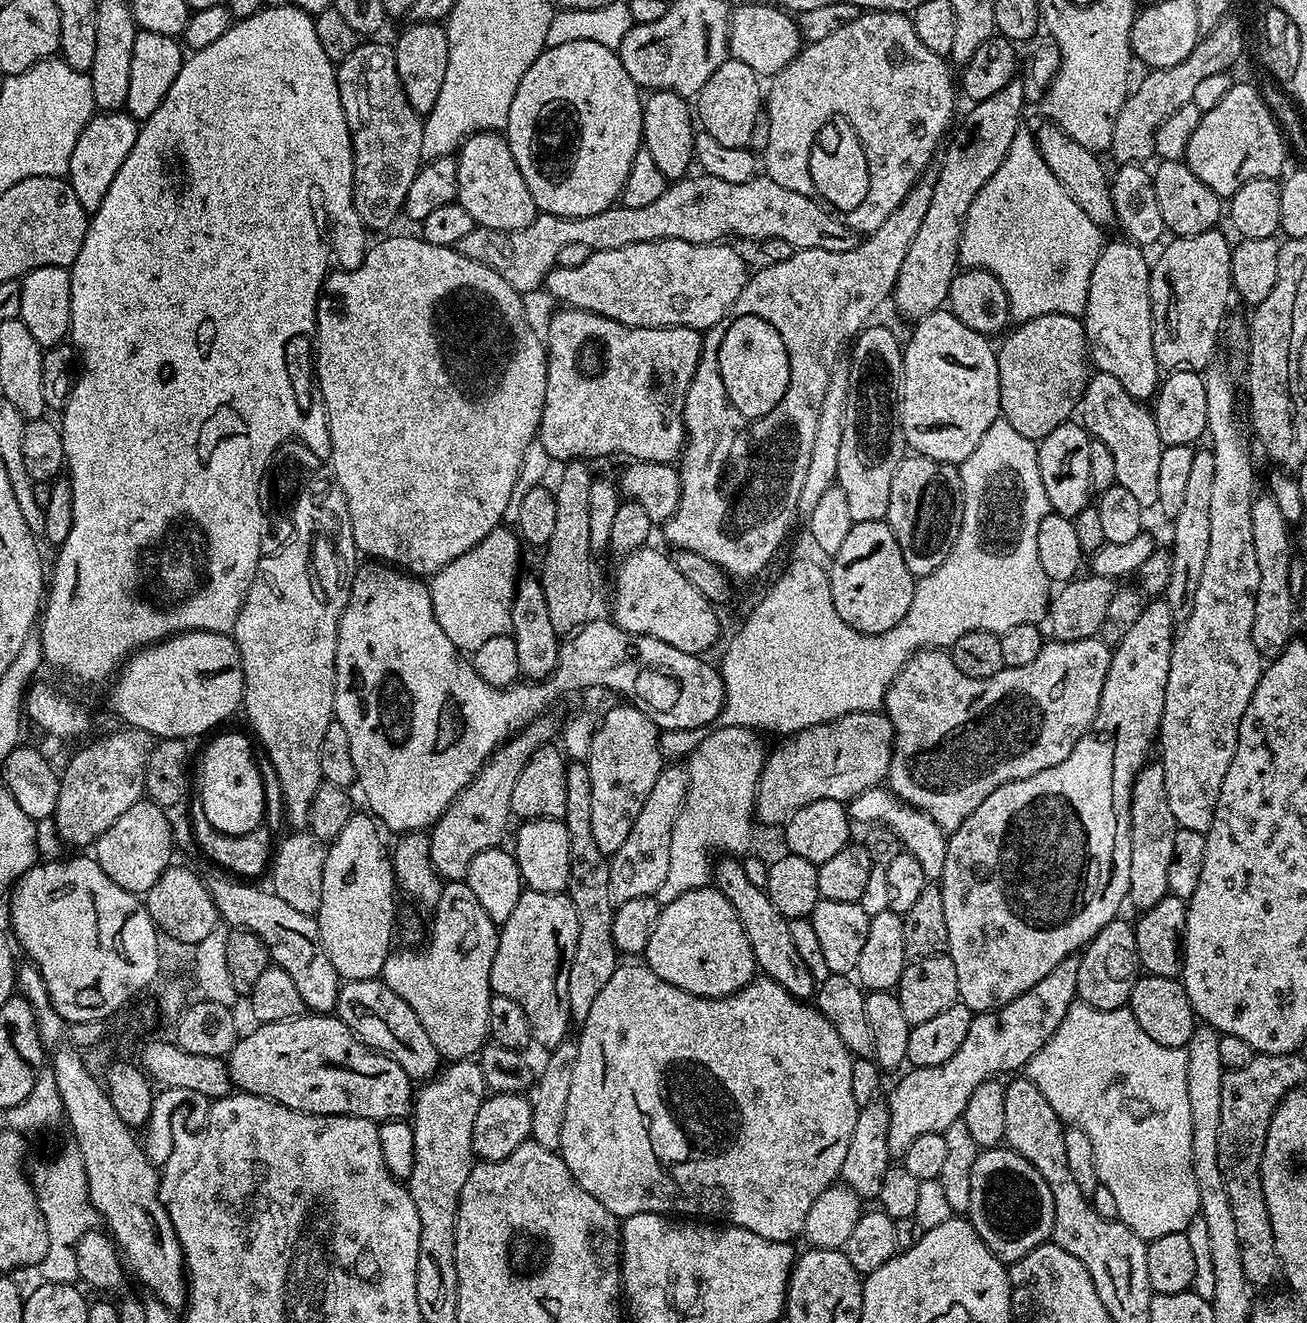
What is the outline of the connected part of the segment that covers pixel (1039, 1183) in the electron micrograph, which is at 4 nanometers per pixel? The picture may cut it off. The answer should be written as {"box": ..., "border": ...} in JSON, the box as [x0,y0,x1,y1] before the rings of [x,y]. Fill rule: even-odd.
{"box":[966,1174,1054,1266],"border":[[[1042,1174],[1036,1176],[970,1176],[970,1204],[966,1213],[967,1219],[972,1221],[974,1230],[986,1242],[986,1246],[992,1251],[998,1259],[1003,1260],[1005,1265],[1010,1266],[1015,1260],[1026,1258],[1030,1250],[1038,1246],[1049,1243],[1052,1239],[1052,1227],[1054,1226],[1054,1194],[1050,1194],[1050,1186],[1042,1179]]]}

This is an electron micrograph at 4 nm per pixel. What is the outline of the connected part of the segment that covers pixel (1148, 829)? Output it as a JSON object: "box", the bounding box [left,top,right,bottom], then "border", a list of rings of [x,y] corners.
{"box":[1127,762,1178,910],"border":[[[1158,762],[1145,763],[1144,767],[1137,772],[1136,780],[1132,783],[1132,805],[1130,806],[1130,886],[1128,887],[1127,903],[1129,905],[1133,904],[1136,910],[1158,906],[1158,902],[1162,902],[1162,898],[1169,895],[1168,876],[1170,858],[1174,854],[1174,834],[1176,833],[1177,827],[1178,825],[1174,814],[1170,814],[1170,802],[1166,802],[1166,774],[1164,773],[1164,767]]]}

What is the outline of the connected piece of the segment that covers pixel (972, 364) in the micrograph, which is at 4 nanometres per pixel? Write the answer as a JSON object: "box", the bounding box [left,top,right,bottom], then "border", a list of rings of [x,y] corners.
{"box":[898,310,1001,466],"border":[[[951,310],[926,314],[915,321],[913,328],[916,329],[912,337],[903,345],[904,378],[900,381],[898,401],[904,443],[915,455],[959,466],[974,454],[974,446],[982,442],[982,434],[990,430],[995,420],[1001,419],[997,349],[987,335],[964,325]]]}

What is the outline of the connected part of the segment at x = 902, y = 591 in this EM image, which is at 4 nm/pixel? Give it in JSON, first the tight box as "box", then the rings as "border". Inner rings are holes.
{"box":[828,520,916,636],"border":[[[884,520],[853,524],[846,542],[842,542],[842,550],[831,557],[828,581],[838,618],[865,636],[882,634],[898,626],[906,618],[906,610],[910,610],[916,589],[916,580],[906,566],[906,558],[902,558],[898,538],[894,538]]]}

